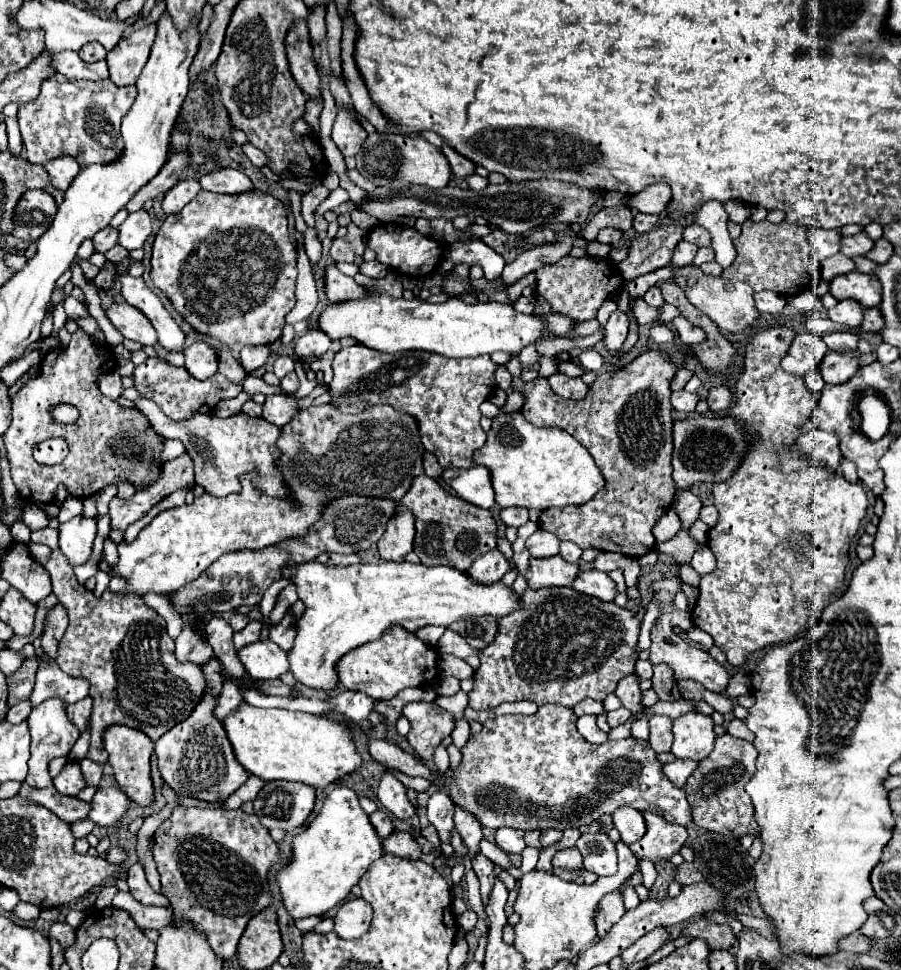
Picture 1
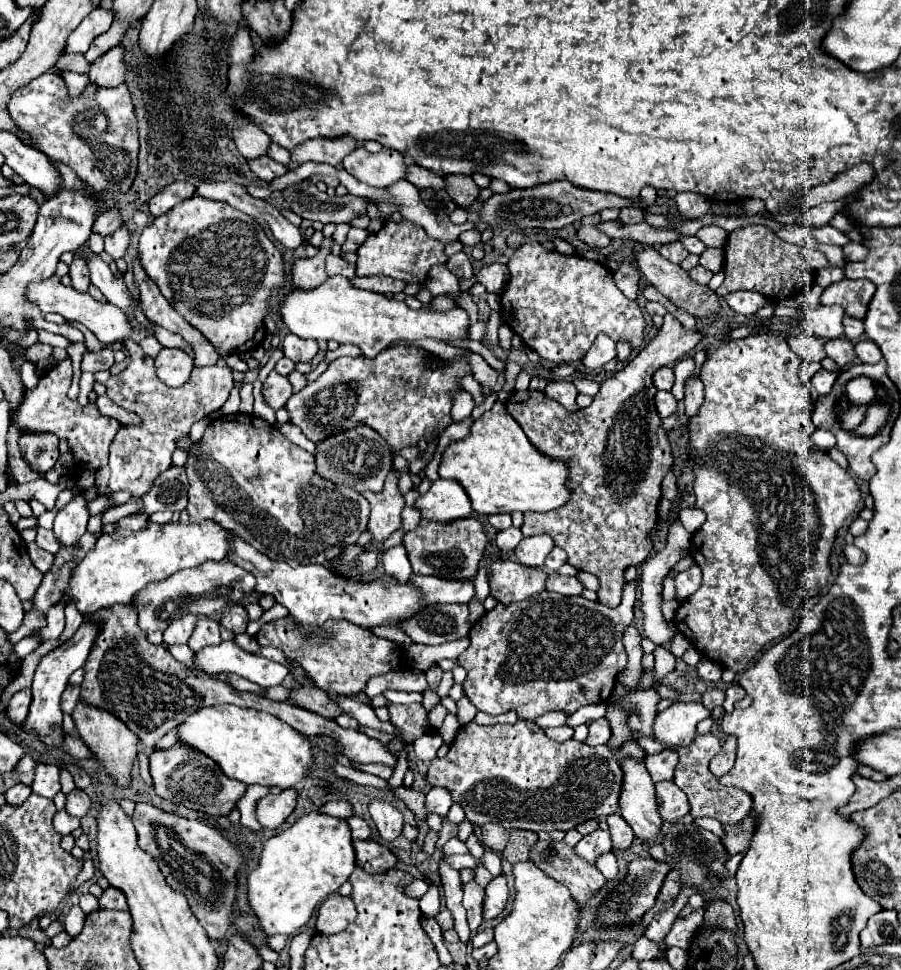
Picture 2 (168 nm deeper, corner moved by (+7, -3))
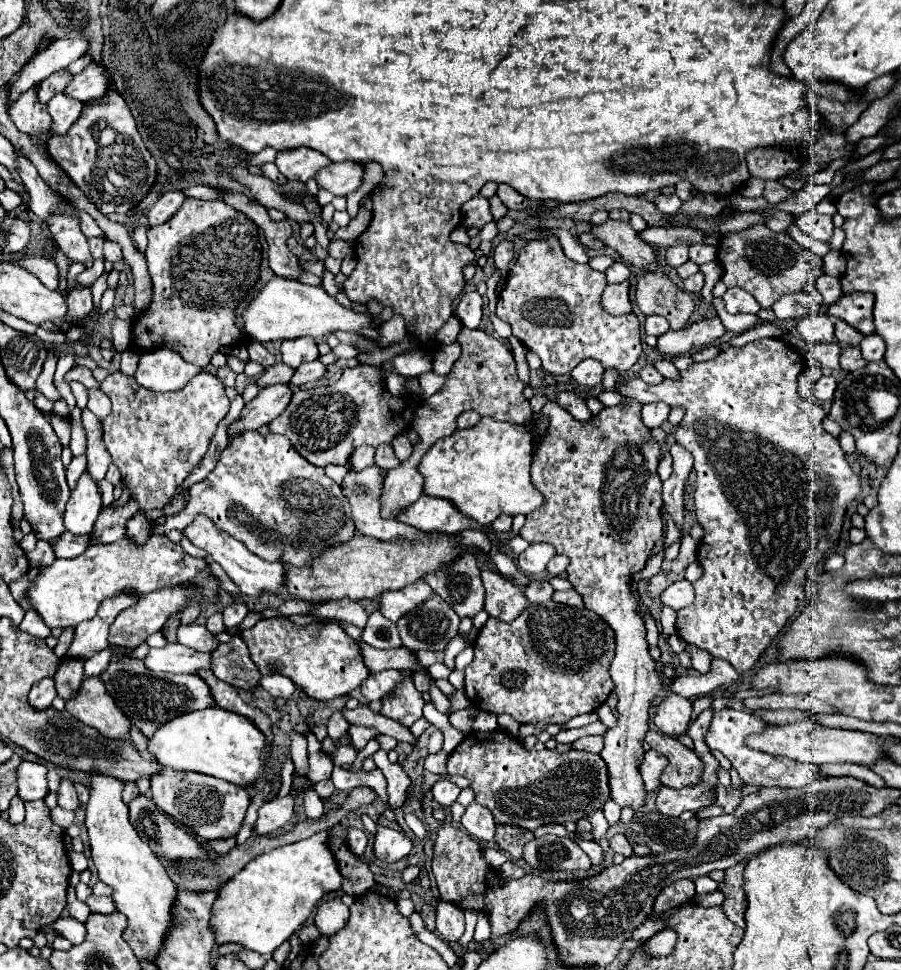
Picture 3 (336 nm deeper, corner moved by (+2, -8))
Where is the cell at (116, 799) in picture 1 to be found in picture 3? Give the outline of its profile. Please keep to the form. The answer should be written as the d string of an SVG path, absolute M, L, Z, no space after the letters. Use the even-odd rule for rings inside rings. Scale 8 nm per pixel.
M62 778L60 782L60 790L58 790L58 806L64 810L78 810L78 796L74 790L74 784L68 778Z

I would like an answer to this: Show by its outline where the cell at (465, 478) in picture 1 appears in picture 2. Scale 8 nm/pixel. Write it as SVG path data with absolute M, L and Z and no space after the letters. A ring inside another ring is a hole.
M437 479L415 505L421 509L423 517L443 523L469 517L473 513L467 491L455 479Z

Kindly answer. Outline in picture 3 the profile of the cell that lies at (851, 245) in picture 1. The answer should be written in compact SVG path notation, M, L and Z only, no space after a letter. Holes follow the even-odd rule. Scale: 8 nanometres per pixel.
M812 208L812 210L808 210L808 212L800 214L800 216L796 216L796 226L804 234L808 234L808 236L812 236L816 240L822 240L822 242L828 240L832 236L832 230L834 230L832 218L824 216L824 214L818 214L816 208Z

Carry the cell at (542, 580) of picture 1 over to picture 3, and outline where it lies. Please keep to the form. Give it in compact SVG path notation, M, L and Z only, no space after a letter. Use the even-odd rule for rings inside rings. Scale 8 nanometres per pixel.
M482 570L482 584L486 590L484 610L502 622L512 622L528 606L522 596L522 586L514 586L510 578L502 578L498 572Z

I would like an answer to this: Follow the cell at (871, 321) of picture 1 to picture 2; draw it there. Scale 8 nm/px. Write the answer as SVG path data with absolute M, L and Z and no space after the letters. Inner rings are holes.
M849 315L843 317L843 325L845 325L845 337L847 339L859 339L863 335L863 331L865 331L863 321L855 319L855 317L849 317Z

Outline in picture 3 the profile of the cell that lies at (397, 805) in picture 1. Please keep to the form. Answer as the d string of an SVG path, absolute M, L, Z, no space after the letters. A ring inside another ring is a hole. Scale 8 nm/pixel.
M378 826L376 840L374 840L374 856L378 860L392 864L406 858L410 850L412 850L412 842L406 834L400 834L398 830L392 830L392 828Z

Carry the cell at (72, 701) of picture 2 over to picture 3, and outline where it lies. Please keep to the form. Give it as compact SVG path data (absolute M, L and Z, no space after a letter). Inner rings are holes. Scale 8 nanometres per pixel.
M64 656L58 666L60 668L54 674L58 696L64 698L64 700L70 700L78 692L82 680L84 680L84 660Z

